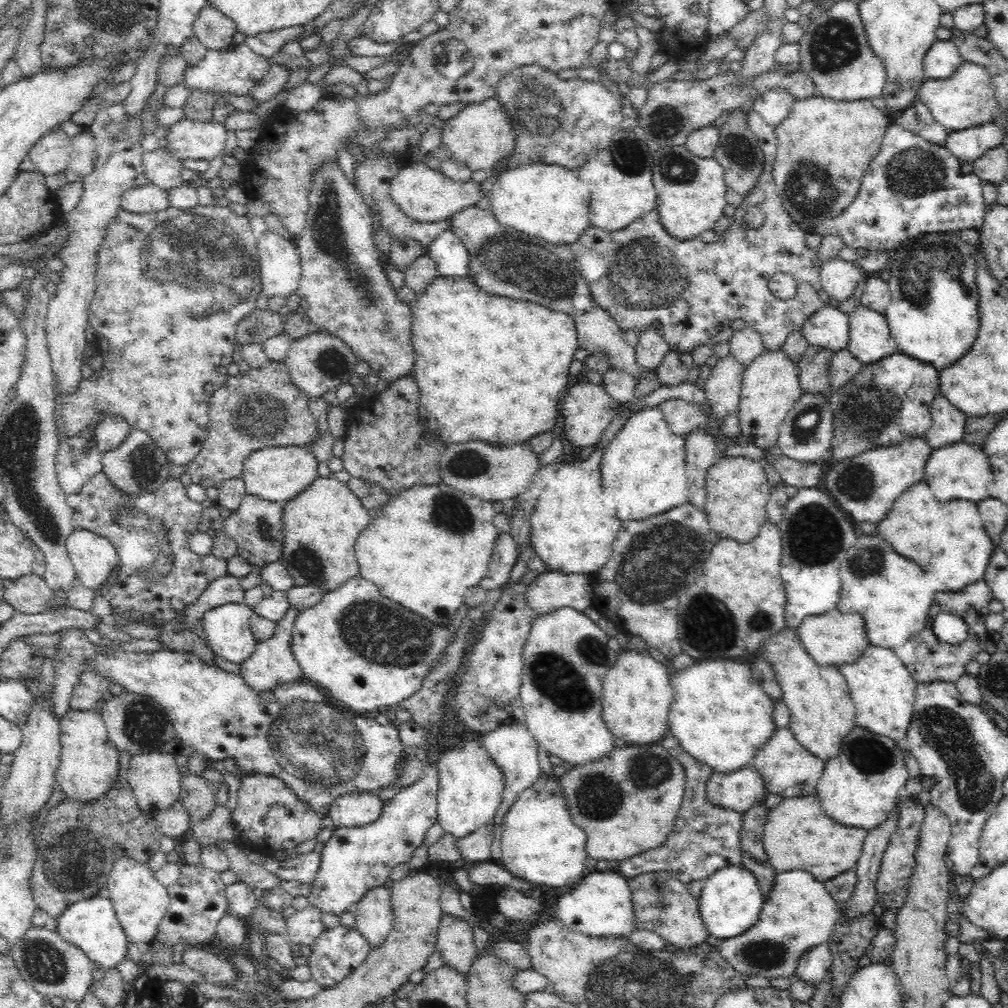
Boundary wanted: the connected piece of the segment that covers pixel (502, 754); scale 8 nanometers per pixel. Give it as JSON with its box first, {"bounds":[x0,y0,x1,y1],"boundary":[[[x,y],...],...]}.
{"bounds":[482,719,543,829],"boundary":[[[510,719],[492,732],[486,733],[482,739],[483,744],[486,744],[487,751],[491,753],[492,760],[495,760],[504,775],[505,787],[502,793],[502,802],[492,819],[498,829],[503,823],[508,808],[512,806],[520,793],[529,785],[534,784],[543,774],[538,764],[539,742],[528,731],[525,722],[515,719]]]}

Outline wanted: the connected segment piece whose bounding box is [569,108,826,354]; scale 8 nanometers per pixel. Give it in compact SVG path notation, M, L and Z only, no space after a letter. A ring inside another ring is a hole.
M753 108L746 110L746 116L748 119L748 122L746 123L748 123L750 131L756 135L762 154L765 156L765 167L763 174L760 175L759 183L756 184L756 186L743 198L743 201L735 208L735 213L730 218L728 229L720 235L718 241L713 244L706 244L706 242L703 242L700 237L696 237L693 242L678 240L676 237L672 236L666 228L664 228L664 225L661 223L660 213L657 211L657 208L654 208L650 212L644 213L644 216L641 216L638 220L632 222L632 224L627 224L626 227L619 231L610 231L589 225L588 228L586 228L584 232L573 241L573 244L569 246L572 255L575 256L576 266L578 266L584 280L587 280L588 286L591 288L592 298L596 301L596 304L599 304L610 316L612 316L618 327L623 331L634 330L636 334L640 334L640 332L644 332L644 330L648 330L648 328L653 328L662 335L662 338L669 344L672 352L678 352L680 354L685 352L690 353L691 350L696 348L696 346L706 344L713 345L711 337L714 337L718 332L724 330L724 328L729 328L734 320L744 320L747 326L756 329L756 332L761 334L765 348L782 349L790 332L792 332L792 330L801 330L802 325L806 323L819 308L822 308L826 304L818 295L818 292L823 290L820 282L820 268L822 262L819 259L819 254L816 249L810 250L810 248L806 246L806 239L804 239L804 236L806 236L808 231L803 229L795 220L792 220L792 217L787 213L787 209L783 207L783 202L778 196L776 190L774 177L772 177L772 173L770 173L772 172L772 160L774 160L777 153L777 138L775 136L774 128L767 124ZM750 206L756 206L758 210L761 210L764 213L764 224L762 224L760 228L749 228L744 223L744 214L746 214L746 210L748 210ZM776 272L789 274L794 280L796 280L797 289L793 297L790 297L789 299L779 299L770 291L768 283Z

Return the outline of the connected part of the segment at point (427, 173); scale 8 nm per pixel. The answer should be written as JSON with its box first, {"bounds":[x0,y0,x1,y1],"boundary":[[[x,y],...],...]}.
{"bounds":[389,162,483,222],"boundary":[[[422,162],[401,168],[391,180],[389,192],[399,209],[418,222],[449,220],[464,208],[475,206],[483,196],[480,184],[473,182],[472,179],[452,180],[444,173],[431,170]]]}

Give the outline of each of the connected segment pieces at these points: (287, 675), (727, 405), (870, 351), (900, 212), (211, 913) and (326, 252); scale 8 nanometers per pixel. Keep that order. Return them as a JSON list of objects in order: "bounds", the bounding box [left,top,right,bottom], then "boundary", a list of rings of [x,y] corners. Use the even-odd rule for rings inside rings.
[{"bounds":[239,608,304,692],"boundary":[[[289,608],[284,618],[275,623],[273,635],[257,642],[256,650],[239,664],[240,674],[256,692],[264,692],[265,689],[274,688],[276,684],[304,679],[301,666],[291,649],[292,629],[297,613],[296,610]]]},{"bounds":[704,351,745,416],"boundary":[[[731,351],[724,358],[717,359],[704,385],[707,402],[711,403],[717,416],[724,416],[739,408],[745,368]]]},{"bounds":[847,305,897,365],"boundary":[[[860,305],[850,312],[850,332],[847,348],[864,365],[878,362],[886,356],[896,353],[897,344],[889,332],[885,316]]]},{"bounds":[813,123,987,253],"boundary":[[[894,123],[887,126],[879,153],[864,173],[856,198],[836,218],[826,218],[813,225],[821,235],[839,234],[844,245],[852,249],[863,248],[868,252],[889,253],[903,244],[932,233],[980,230],[984,222],[987,204],[983,197],[983,180],[976,174],[962,173],[962,162],[945,145],[928,142],[921,136]]]},{"bounds":[153,862,229,967],"boundary":[[[201,862],[197,865],[180,863],[178,882],[167,886],[169,905],[158,926],[153,941],[160,942],[160,948],[153,953],[154,965],[170,967],[173,964],[173,946],[178,942],[187,942],[189,947],[206,947],[213,941],[218,921],[229,911],[225,895],[226,885],[220,881],[220,872],[206,868]]]},{"bounds":[295,163,416,384],"boundary":[[[328,163],[321,171],[315,174],[311,186],[311,194],[309,196],[309,209],[307,212],[307,222],[301,234],[295,237],[297,248],[299,250],[299,257],[301,260],[301,277],[299,280],[299,287],[296,289],[296,294],[300,297],[301,307],[306,311],[306,319],[311,323],[312,328],[334,335],[344,341],[353,352],[356,360],[364,360],[370,365],[376,380],[386,380],[388,384],[394,383],[402,377],[412,376],[415,370],[416,351],[415,345],[411,339],[411,305],[405,304],[396,296],[396,289],[388,280],[387,273],[384,270],[385,260],[382,254],[378,251],[376,244],[372,241],[372,222],[373,217],[367,204],[363,201],[363,197],[357,192],[357,188],[350,183],[345,173],[340,169],[338,163]]]}]

